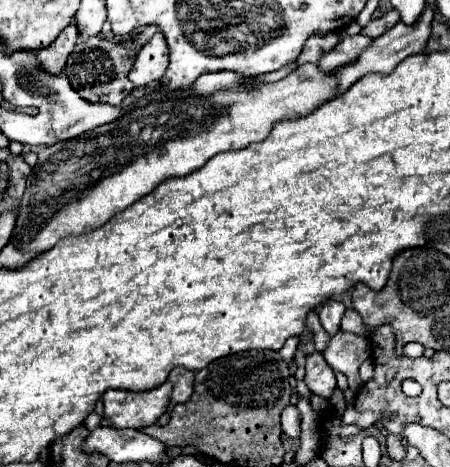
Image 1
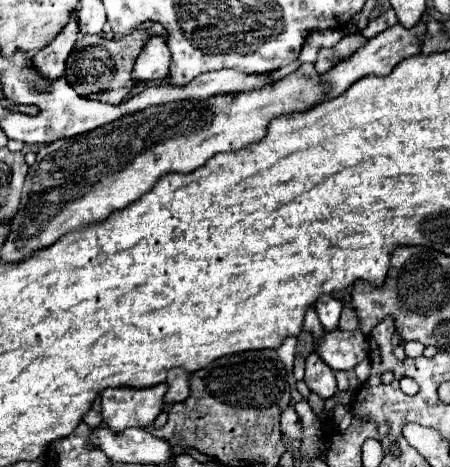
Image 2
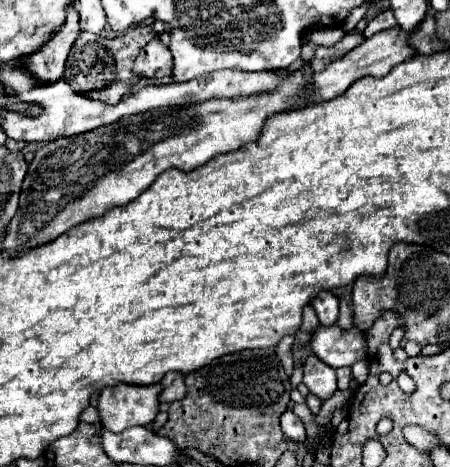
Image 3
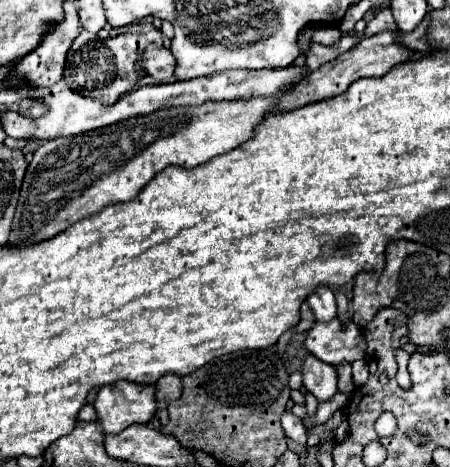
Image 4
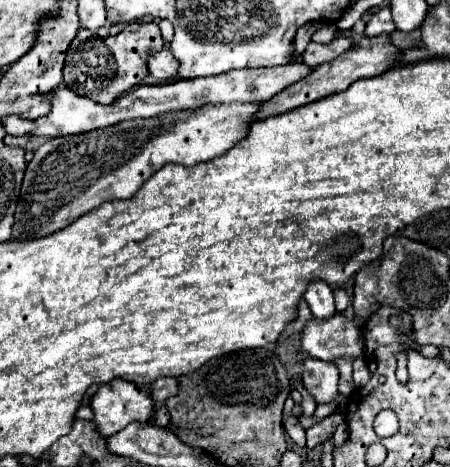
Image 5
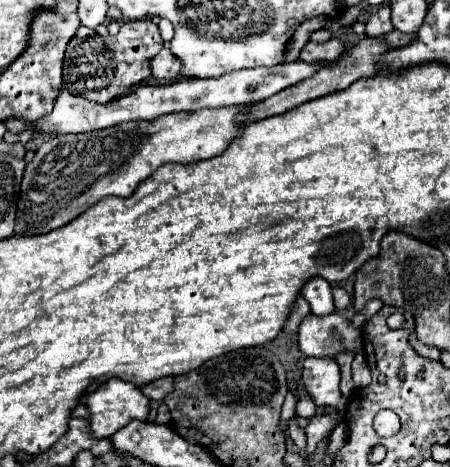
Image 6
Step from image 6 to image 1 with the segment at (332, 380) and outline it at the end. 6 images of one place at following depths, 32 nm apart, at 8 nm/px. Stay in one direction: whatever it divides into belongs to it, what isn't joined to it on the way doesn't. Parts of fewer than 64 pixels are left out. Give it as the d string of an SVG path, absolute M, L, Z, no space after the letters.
M314 352L310 356L306 356L306 376L304 376L306 386L310 388L312 394L322 396L322 398L330 398L334 388L336 388L336 378L334 378L334 370L328 368L324 356L320 356L320 352Z

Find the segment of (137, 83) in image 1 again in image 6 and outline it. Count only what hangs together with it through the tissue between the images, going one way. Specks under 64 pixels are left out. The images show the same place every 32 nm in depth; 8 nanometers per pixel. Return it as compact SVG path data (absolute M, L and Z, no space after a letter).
M162 48L150 60L152 76L158 80L178 80L180 78L180 66L182 66L182 62L176 56L172 56L172 52L168 48Z

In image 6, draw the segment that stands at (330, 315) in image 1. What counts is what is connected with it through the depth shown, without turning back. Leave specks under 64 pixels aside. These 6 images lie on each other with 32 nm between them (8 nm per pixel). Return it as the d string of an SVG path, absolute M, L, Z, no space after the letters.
M312 278L306 282L302 296L310 304L310 310L316 312L316 316L328 316L334 312L334 300L330 284L322 278Z

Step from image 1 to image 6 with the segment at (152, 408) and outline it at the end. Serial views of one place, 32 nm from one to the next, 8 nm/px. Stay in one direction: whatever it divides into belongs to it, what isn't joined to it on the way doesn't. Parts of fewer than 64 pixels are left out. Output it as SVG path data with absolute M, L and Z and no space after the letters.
M120 378L104 382L96 392L88 394L90 432L96 438L110 438L130 420L146 420L150 400L132 382Z

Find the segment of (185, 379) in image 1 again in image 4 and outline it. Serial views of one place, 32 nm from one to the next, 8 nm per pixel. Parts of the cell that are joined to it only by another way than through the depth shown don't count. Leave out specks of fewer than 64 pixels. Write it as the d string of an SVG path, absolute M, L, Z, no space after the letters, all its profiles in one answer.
M176 374L162 376L156 386L158 386L156 400L176 400L176 398L180 398L182 384L180 384L180 376L176 376Z

